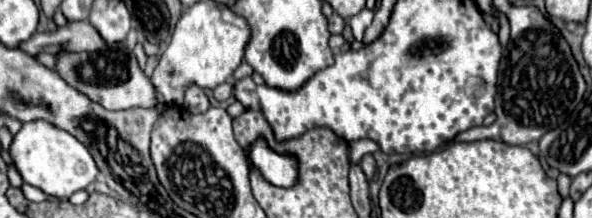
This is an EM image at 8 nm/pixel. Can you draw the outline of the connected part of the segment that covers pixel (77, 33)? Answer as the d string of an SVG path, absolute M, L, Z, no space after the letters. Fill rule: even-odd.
M81 20L81 22L67 22L65 26L61 26L53 32L35 32L27 42L21 44L21 50L27 50L27 54L37 56L43 52L59 54L61 50L65 50L65 52L95 52L95 50L101 50L103 46L105 46L105 42L99 36L99 32L87 20Z

